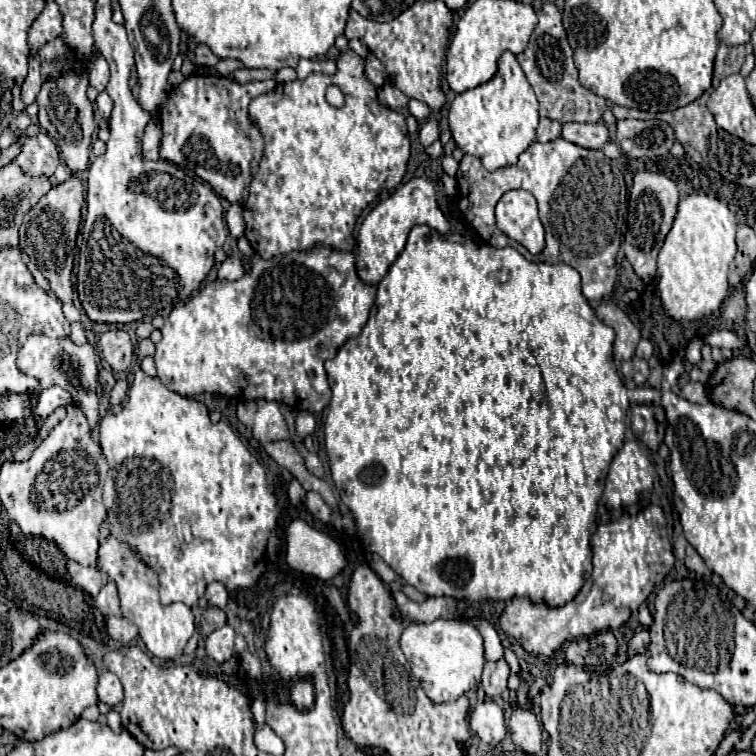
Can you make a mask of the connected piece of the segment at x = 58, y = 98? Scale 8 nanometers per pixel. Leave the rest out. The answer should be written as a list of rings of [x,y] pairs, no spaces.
[[[68,70],[64,76],[48,78],[42,84],[42,90],[36,98],[38,104],[38,120],[40,126],[48,132],[48,136],[58,144],[60,154],[64,156],[68,168],[72,172],[82,172],[88,168],[90,158],[90,140],[94,132],[94,106],[86,96],[88,90],[88,72]]]

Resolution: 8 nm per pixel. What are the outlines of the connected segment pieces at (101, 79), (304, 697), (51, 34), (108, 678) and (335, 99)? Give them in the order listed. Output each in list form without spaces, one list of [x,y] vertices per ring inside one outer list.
[[[98,54],[94,60],[94,66],[90,70],[90,86],[94,86],[96,90],[104,90],[108,84],[108,62]]]
[[[306,678],[294,680],[294,684],[290,688],[290,702],[300,710],[306,710],[314,704],[314,688],[312,688],[310,680],[306,680]]]
[[[48,2],[28,32],[28,44],[32,50],[40,50],[46,42],[58,38],[60,32],[62,32],[62,14],[56,2]]]
[[[102,672],[100,674],[98,698],[100,698],[100,702],[108,704],[110,708],[114,708],[114,706],[118,706],[122,702],[122,698],[124,698],[122,684],[120,684],[120,680],[118,680],[116,674],[112,674],[112,672]]]
[[[334,85],[328,87],[326,92],[326,100],[335,108],[340,108],[344,105],[344,96],[341,90]]]

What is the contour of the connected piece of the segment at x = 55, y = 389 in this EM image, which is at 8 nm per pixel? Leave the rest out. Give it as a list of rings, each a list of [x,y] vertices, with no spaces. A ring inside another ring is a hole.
[[[52,386],[40,392],[38,396],[38,404],[36,404],[36,414],[40,418],[50,416],[58,406],[68,406],[72,404],[72,396],[68,396],[68,392],[64,392],[64,388],[60,386]]]

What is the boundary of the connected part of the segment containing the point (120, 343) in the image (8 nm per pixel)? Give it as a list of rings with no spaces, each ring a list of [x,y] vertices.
[[[108,330],[100,336],[100,350],[114,372],[124,372],[134,362],[134,346],[124,330]]]

